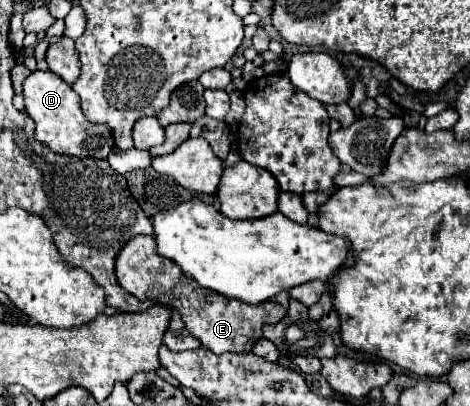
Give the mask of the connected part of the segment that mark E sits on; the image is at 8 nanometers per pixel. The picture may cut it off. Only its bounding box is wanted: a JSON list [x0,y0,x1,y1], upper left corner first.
[114,237,286,353]

